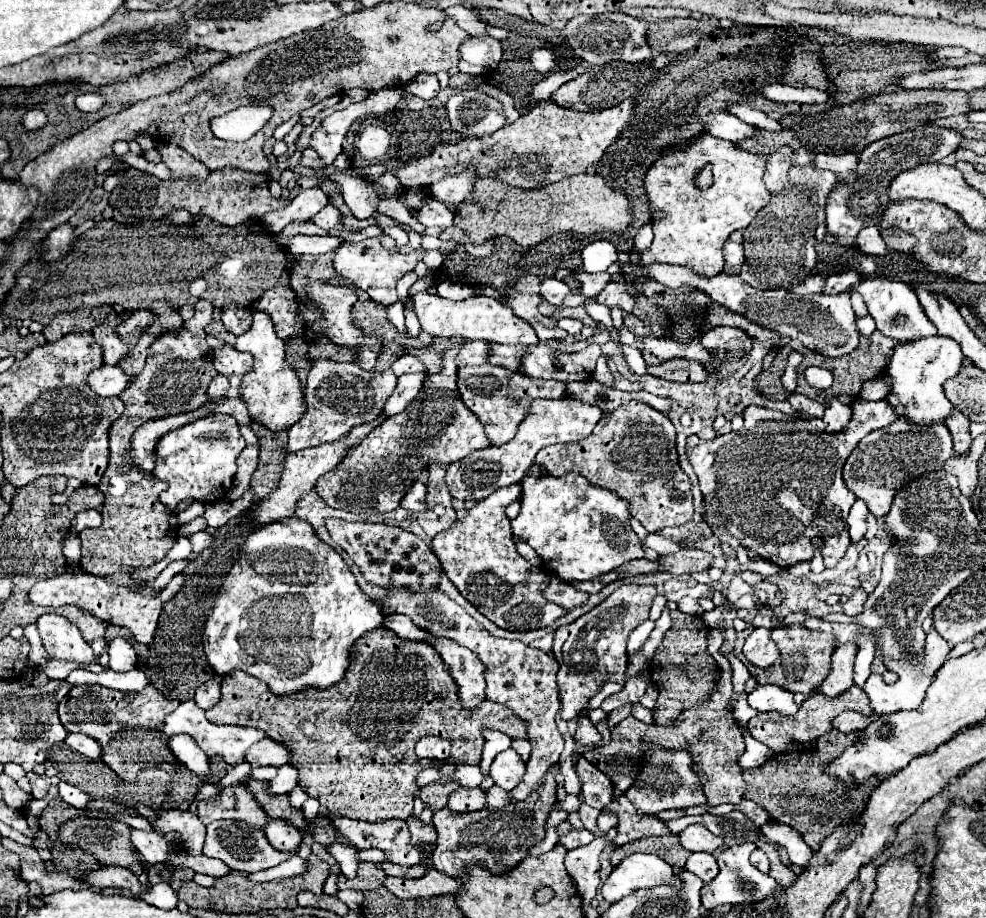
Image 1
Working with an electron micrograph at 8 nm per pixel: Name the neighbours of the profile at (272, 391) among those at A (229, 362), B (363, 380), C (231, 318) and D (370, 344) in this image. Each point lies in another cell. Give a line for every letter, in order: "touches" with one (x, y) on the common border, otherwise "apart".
A: touches (250, 355)
B: touches (305, 408)
C: touches (250, 324)
D: touches (272, 323)

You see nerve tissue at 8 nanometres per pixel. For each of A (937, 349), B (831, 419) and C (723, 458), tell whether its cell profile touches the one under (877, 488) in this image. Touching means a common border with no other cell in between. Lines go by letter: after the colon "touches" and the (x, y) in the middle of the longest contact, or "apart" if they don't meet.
A: touches (920, 424)
B: apart
C: touches (853, 449)

